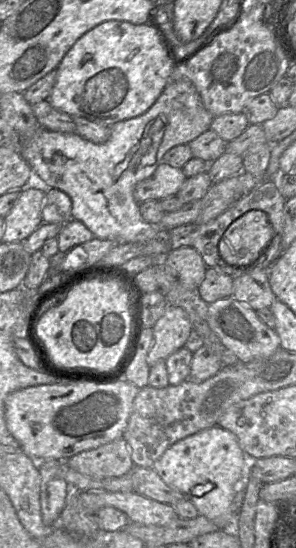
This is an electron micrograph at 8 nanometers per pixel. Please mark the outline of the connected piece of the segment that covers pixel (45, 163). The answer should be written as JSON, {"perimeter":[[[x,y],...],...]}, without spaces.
{"perimeter":[[[170,81],[154,104],[143,114],[111,124],[110,136],[104,143],[94,143],[76,133],[40,128],[32,138],[21,144],[19,153],[30,166],[37,183],[47,188],[57,188],[70,197],[72,219],[84,223],[94,237],[117,243],[145,242],[155,236],[157,227],[141,216],[139,202],[133,194],[136,184],[153,174],[169,149],[188,144],[210,129],[213,118],[191,81]]]}

